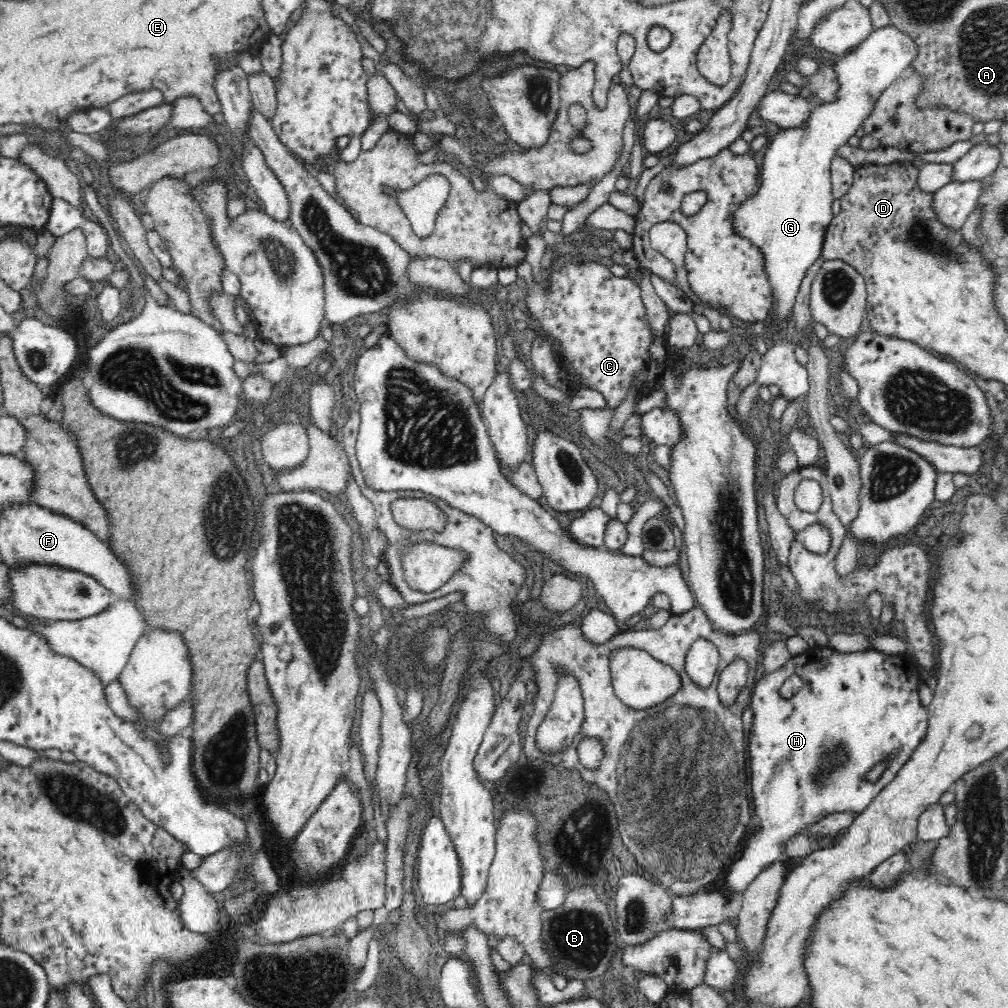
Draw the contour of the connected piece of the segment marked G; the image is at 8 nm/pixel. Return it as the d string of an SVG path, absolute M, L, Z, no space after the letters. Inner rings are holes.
M888 25L876 29L867 39L864 39L853 51L832 65L839 80L837 99L831 103L818 105L811 114L809 123L800 128L787 128L778 131L767 146L760 169L760 190L754 199L744 204L734 218L736 230L748 240L755 242L763 251L767 263L767 273L770 276L773 288L773 302L775 321L785 328L785 322L791 318L796 294L800 283L812 262L821 256L827 226L833 219L832 188L831 188L831 161L836 155L838 146L846 144L848 138L861 127L862 120L872 110L872 104L880 92L888 88L898 76L908 72L914 59L919 55L919 46L910 33L904 32L896 25Z

